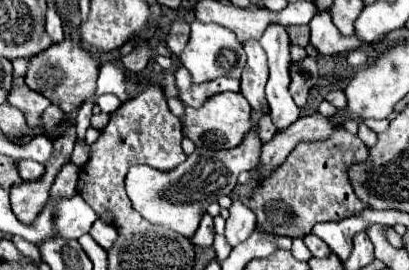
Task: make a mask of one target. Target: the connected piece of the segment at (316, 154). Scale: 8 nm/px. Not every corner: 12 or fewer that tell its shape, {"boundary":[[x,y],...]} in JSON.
{"boundary":[[338,129],[296,145],[244,203],[304,237],[368,209],[348,177],[368,147]]}

